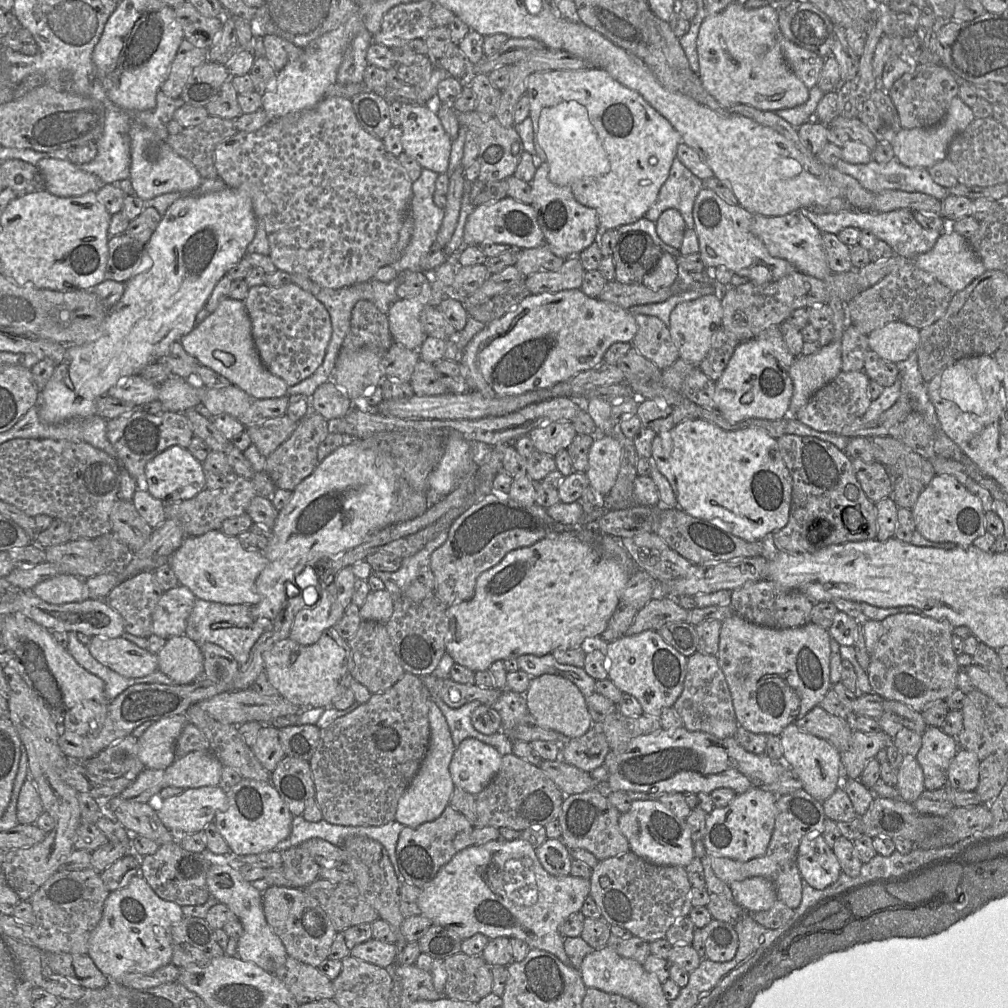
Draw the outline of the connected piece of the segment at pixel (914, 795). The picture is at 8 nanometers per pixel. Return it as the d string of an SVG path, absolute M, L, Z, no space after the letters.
M906 755L899 766L895 785L900 799L913 803L926 790L924 774L916 756Z

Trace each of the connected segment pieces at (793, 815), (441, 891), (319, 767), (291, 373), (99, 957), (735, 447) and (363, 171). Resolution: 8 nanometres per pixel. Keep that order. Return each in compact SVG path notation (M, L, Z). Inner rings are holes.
M804 788L784 796L778 796L776 806L775 827L764 855L741 862L724 856L709 854L709 861L715 875L728 885L756 876L768 879L775 887L777 900L794 910L802 898L802 877L797 865L800 842L804 836L810 833L819 832L822 834L827 817L823 803L815 799Z
M522 839L493 840L483 845L473 844L447 862L421 891L418 906L421 915L433 924L456 934L462 941L481 933L489 940L498 937L516 938L526 942L531 949L540 949L556 956L564 965L571 962L564 950L561 924L574 913L579 913L590 893L590 880L574 876L553 876L539 862L535 849Z
M405 672L404 675L388 690L382 693L372 694L366 703L360 704L350 713L337 718L328 727L321 729L319 743L313 756L308 762L311 768L315 785L315 799L321 809L324 820L331 824L342 826L374 827L382 826L389 822L395 821L398 801L417 774L428 750L430 741L430 724L428 717L430 699L430 692L423 684L421 678Z
M292 282L280 287L263 284L250 287L243 302L251 321L255 347L263 365L273 375L282 378L288 386L293 386L312 375L325 358L332 334L329 313L315 295Z
M135 875L125 887L109 893L102 918L90 936L88 955L110 980L118 981L128 973L153 972L171 963L172 930L183 919L182 906L160 898L141 875Z
M684 420L679 424L674 425L671 429L655 431L651 457L654 459L660 473L662 473L670 482L676 496L677 507L695 518L711 522L746 541L762 540L767 534L772 534L782 529L789 520L792 498L792 477L779 452L777 440L761 428L749 427L726 431L707 420Z
M324 97L314 107L271 119L267 125L256 131L238 132L216 146L214 158L218 178L228 187L243 190L250 196L256 217L264 223L270 247L269 257L277 269L290 275L303 275L322 288L338 290L373 279L379 268L393 265L401 257L402 253L397 250L397 241L400 229L409 213L413 182L398 158L386 150L383 140L375 138L361 127L351 99Z

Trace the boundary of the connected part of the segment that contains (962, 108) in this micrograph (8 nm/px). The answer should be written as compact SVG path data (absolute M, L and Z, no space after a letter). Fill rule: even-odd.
M958 96L954 97L944 119L938 125L930 128L902 128L896 134L891 142L895 159L908 167L924 167L928 169L947 158L948 149L952 140L957 134L963 132L974 119L975 116L972 112L972 108Z

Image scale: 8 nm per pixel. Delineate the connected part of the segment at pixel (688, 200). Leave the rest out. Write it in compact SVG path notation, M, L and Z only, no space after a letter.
M675 158L667 180L660 188L656 201L644 218L656 222L663 211L675 209L683 217L686 229L694 229L693 205L702 189L702 180Z

